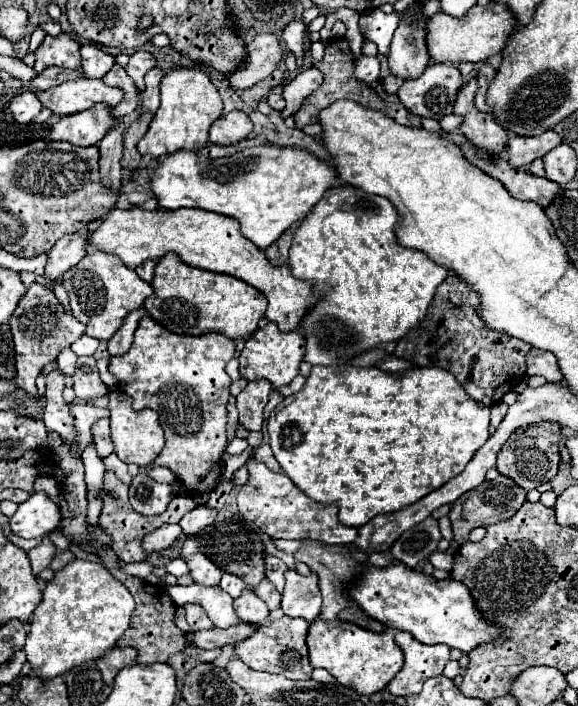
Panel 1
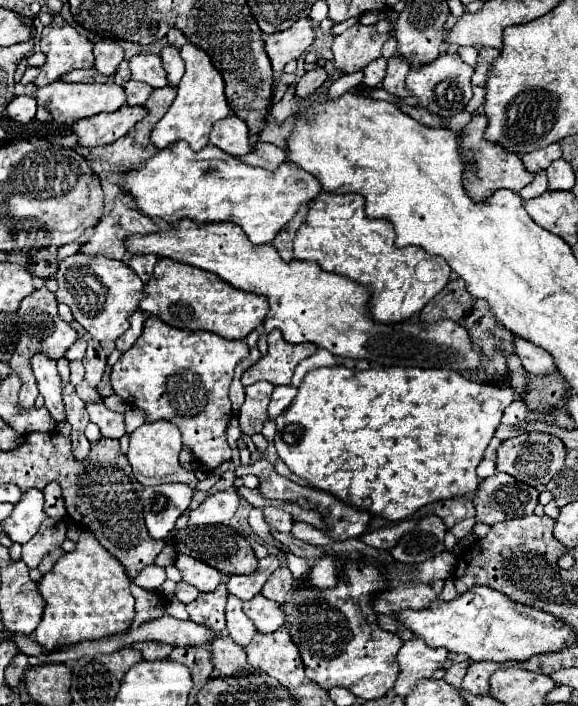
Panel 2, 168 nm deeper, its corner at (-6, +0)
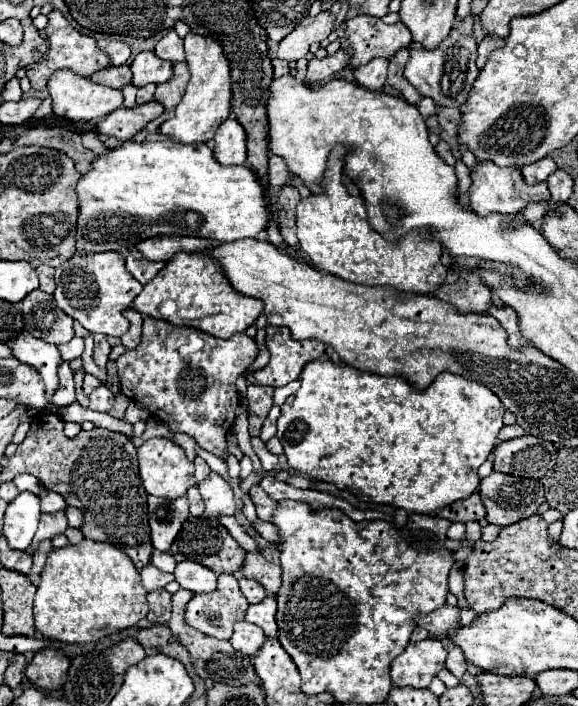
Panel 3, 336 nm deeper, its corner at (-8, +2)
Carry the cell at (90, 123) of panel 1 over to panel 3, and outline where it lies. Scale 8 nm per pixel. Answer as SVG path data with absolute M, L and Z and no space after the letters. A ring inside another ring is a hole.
M150 102L150 104L142 104L136 106L132 110L128 108L120 108L114 114L110 114L108 118L104 118L98 124L98 138L106 140L106 138L118 138L122 142L132 140L134 134L138 134L140 130L146 128L146 124L154 118L158 118L164 112L164 106L160 102Z

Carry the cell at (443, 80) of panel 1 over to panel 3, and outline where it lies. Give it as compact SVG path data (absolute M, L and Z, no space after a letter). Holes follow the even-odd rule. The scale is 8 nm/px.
M456 28L436 50L410 50L410 60L404 68L404 78L422 94L436 102L436 106L460 108L478 76L476 68L476 38L474 34L462 34Z

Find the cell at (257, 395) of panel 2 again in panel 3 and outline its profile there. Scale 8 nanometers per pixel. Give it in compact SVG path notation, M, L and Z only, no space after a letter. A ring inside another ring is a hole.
M248 386L248 412L250 412L250 436L258 436L262 430L262 424L272 408L272 394L274 388L262 388L262 386Z

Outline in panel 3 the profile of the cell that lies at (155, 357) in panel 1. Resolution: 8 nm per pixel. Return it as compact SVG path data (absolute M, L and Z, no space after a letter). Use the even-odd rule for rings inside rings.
M144 318L142 328L140 344L116 360L122 394L146 404L150 414L162 420L170 432L184 432L204 450L222 458L226 432L232 428L238 408L236 378L254 362L256 340L244 332L222 340L196 328L178 328L162 318Z

